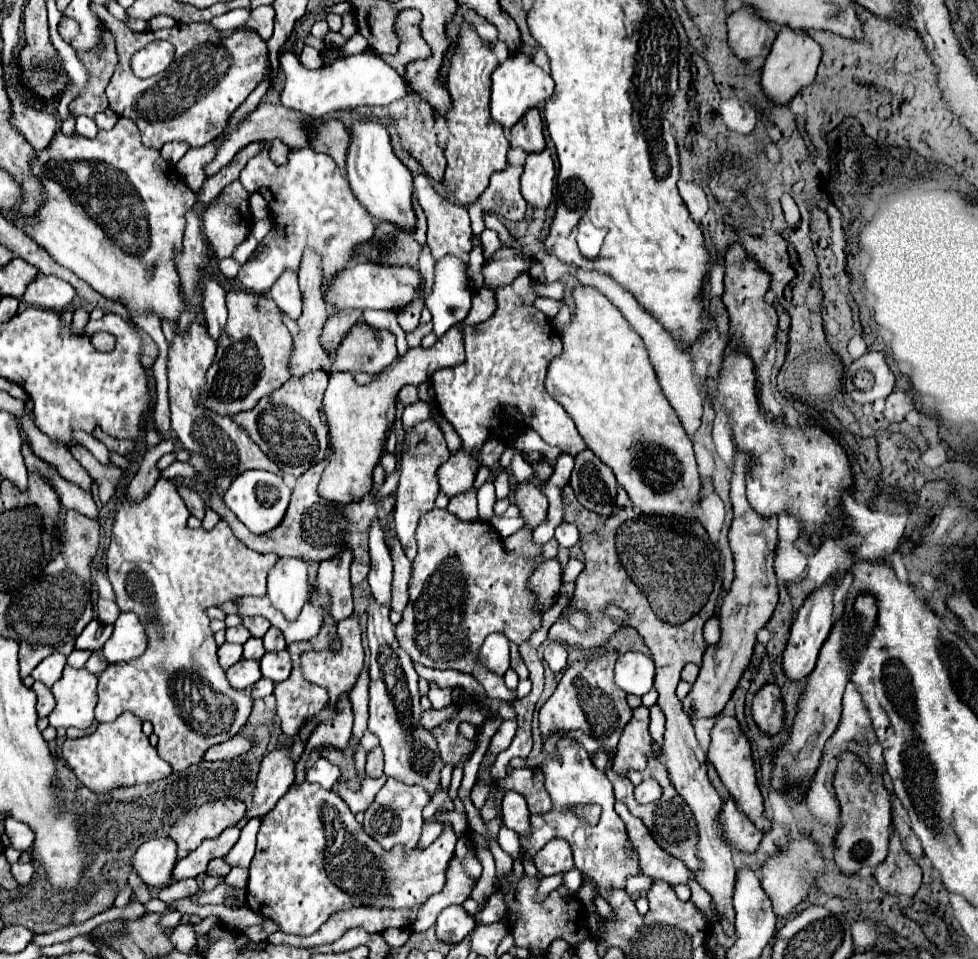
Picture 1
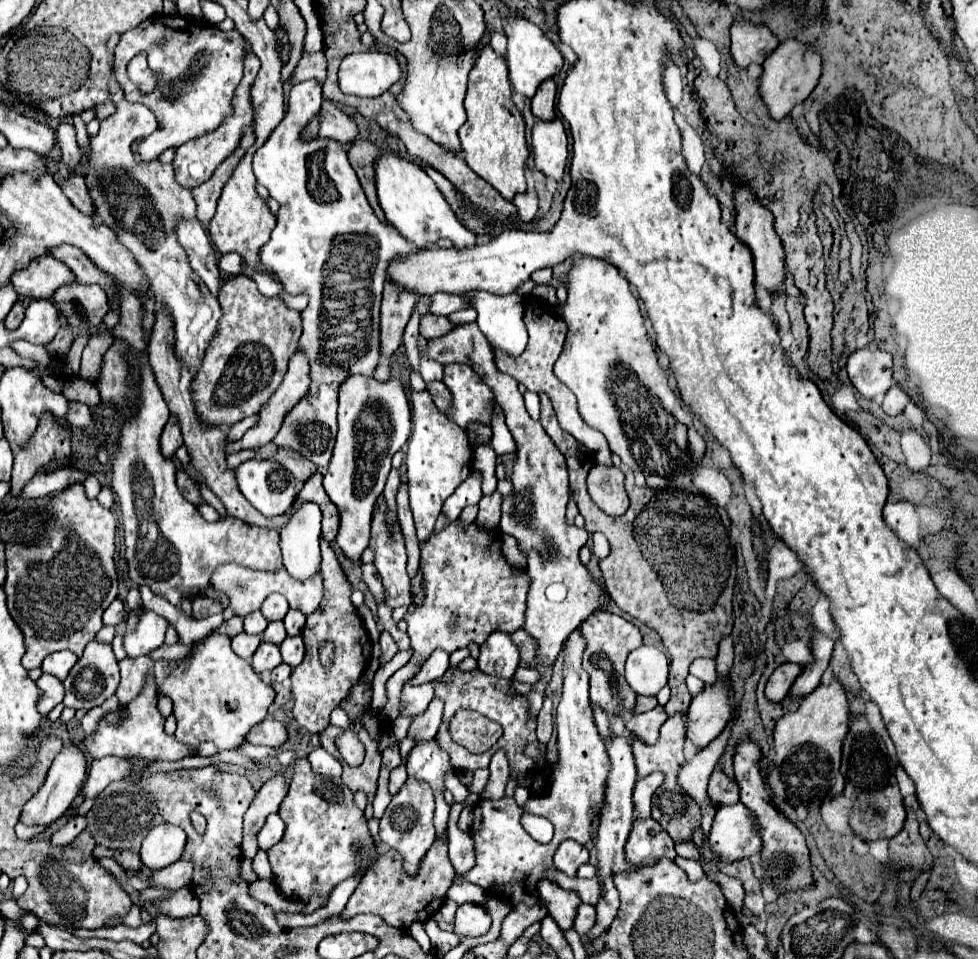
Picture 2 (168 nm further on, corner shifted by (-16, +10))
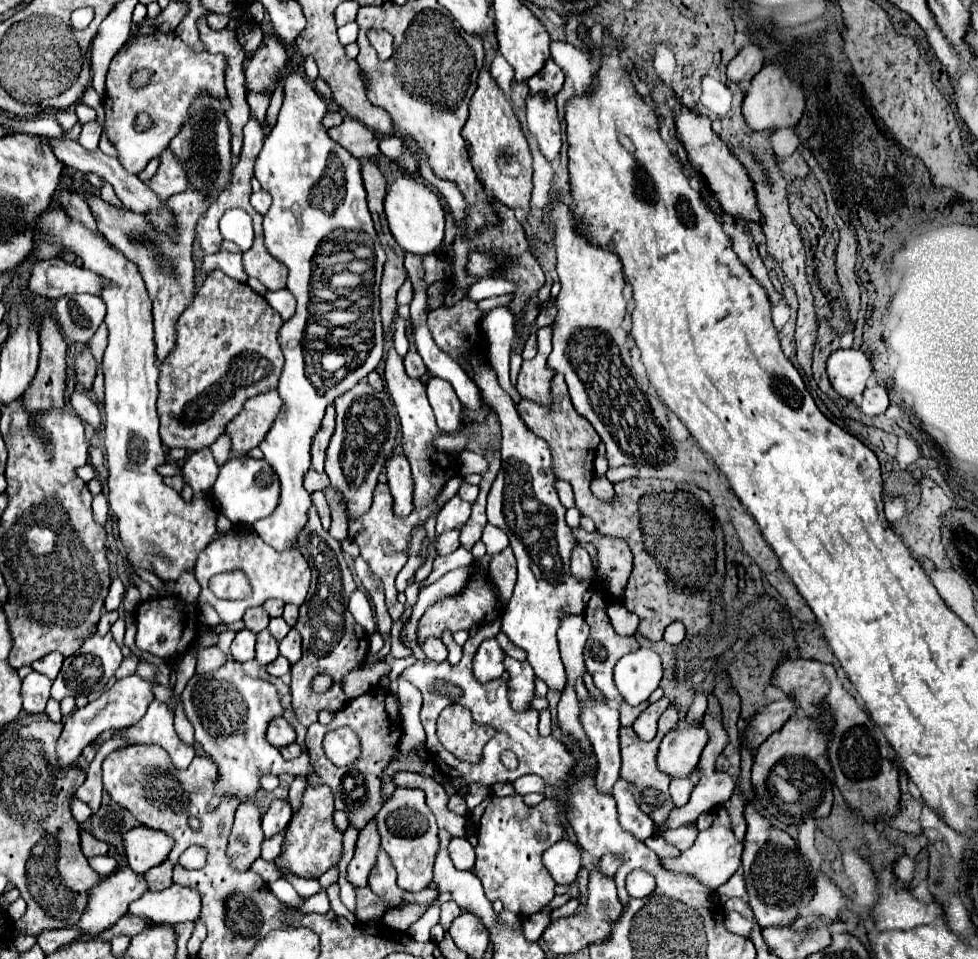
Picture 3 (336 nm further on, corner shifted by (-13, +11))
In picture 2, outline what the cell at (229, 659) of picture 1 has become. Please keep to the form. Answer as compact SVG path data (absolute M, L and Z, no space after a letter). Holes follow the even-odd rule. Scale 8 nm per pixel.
M238 633L234 639L232 639L232 649L238 657L242 659L250 659L254 655L254 651L258 649L258 645L262 643L260 637L256 635L248 635L248 633Z

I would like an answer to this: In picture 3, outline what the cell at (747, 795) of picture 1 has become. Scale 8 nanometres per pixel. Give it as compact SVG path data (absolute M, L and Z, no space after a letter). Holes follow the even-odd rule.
M747 804L745 810L747 836L743 842L743 870L745 870L745 888L749 894L749 906L761 928L767 926L789 926L799 916L811 898L813 898L813 870L805 856L801 856L797 842L779 828L773 828L757 810ZM755 844L755 848L751 848Z

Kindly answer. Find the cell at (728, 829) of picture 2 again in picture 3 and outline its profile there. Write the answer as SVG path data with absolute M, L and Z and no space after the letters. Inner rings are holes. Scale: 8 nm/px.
M715 812L713 824L707 830L699 832L695 844L691 848L687 848L685 852L681 852L681 856L677 856L677 858L661 860L661 866L671 872L689 874L695 880L699 880L703 886L707 886L709 890L717 890L741 866L741 852L743 852L743 844L735 840L733 830L729 828L729 816L725 816L725 812Z

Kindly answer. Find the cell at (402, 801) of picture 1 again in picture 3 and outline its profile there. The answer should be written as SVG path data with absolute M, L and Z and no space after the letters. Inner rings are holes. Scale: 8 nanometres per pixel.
M397 788L385 800L383 808L377 812L375 822L381 836L381 848L389 854L399 874L399 886L409 892L419 892L427 888L427 884L433 880L433 862L439 848L439 838L435 816L425 804L425 792L411 788Z

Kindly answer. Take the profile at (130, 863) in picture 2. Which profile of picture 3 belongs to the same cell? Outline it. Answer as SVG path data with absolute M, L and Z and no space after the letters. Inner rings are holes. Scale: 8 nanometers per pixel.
M81 828L81 850L83 854L89 858L89 856L99 856L99 854L107 854L107 856L115 856L115 848L109 848L109 844L105 842L99 842L97 838L91 836L89 830Z

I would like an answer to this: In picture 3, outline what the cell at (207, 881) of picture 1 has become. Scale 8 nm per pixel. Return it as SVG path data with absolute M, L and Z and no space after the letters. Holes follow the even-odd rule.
M257 858L257 860L251 864L251 870L257 872L267 884L281 878L279 866L277 866L277 864L271 864L271 862L265 862L265 860L261 860L261 858Z

